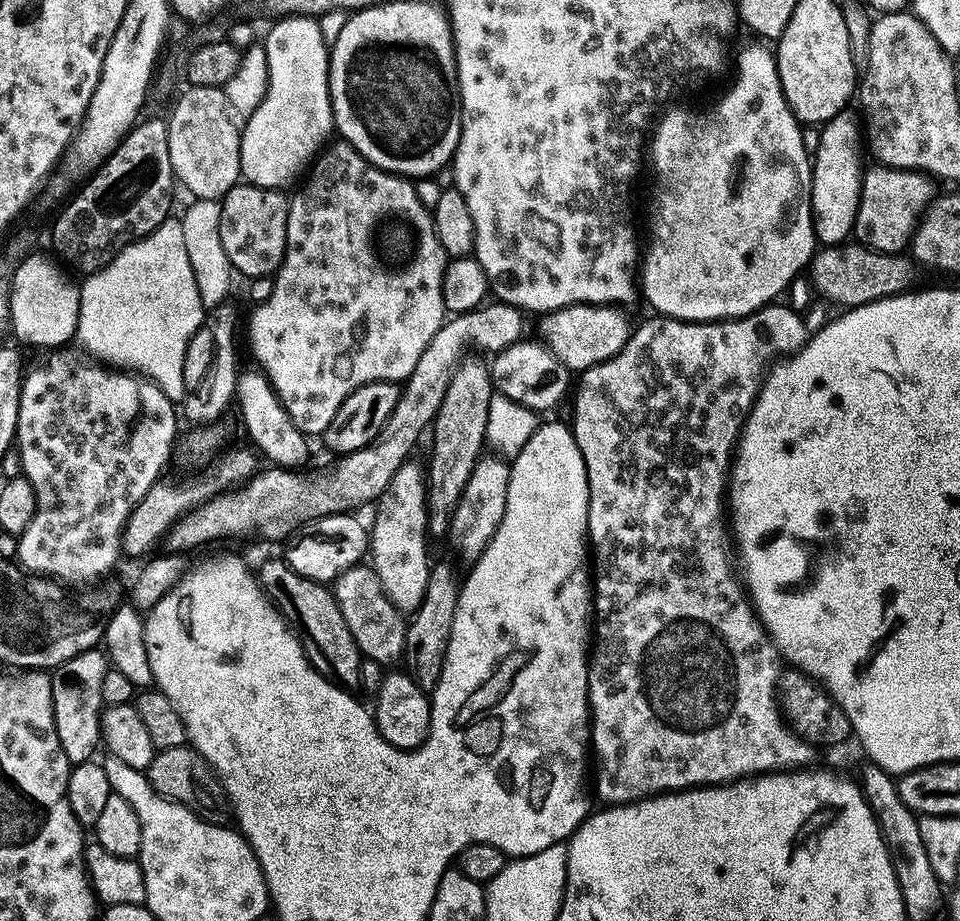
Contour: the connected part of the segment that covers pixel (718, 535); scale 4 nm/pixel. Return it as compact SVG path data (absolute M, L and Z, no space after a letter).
M780 302L758 310L753 316L744 316L741 320L715 320L712 324L652 319L656 320L648 320L641 328L639 326L633 331L629 344L617 357L594 366L579 377L574 392L576 413L570 419L570 427L582 450L582 458L586 458L590 482L588 540L590 556L594 561L595 620L594 651L588 665L588 703L592 718L590 748L595 763L596 760L600 763L600 769L596 772L596 792L608 806L636 804L640 800L666 796L670 792L734 784L738 780L751 780L774 772L804 770L815 765L812 763L818 756L817 749L789 728L784 713L780 711L778 693L782 657L772 641L772 635L764 629L738 571L734 559L734 536L726 519L726 497L730 492L732 465L736 446L740 443L740 433L744 431L744 422L764 389L764 381L773 361L794 356L808 345L808 320L791 306Z

